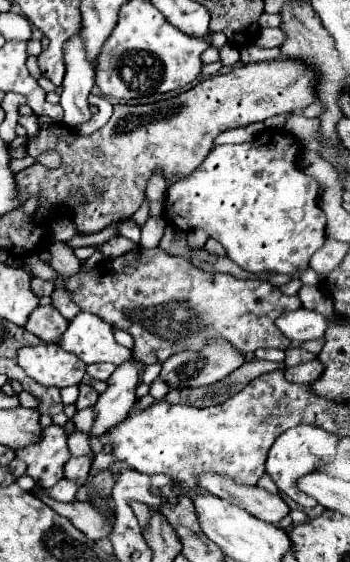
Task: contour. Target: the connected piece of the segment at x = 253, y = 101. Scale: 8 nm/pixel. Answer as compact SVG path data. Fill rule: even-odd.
M276 59L276 61L264 61L264 63L250 63L250 65L234 67L230 73L204 79L196 87L188 89L186 93L172 97L172 101L164 99L164 101L158 101L152 105L116 105L112 119L102 129L98 129L96 133L92 133L88 137L84 137L84 135L74 137L70 127L64 127L58 123L52 125L50 129L40 129L40 135L36 139L30 139L30 143L28 143L28 155L38 157L44 151L56 149L62 157L62 163L58 169L48 169L40 163L34 163L32 167L20 171L16 177L20 199L26 201L30 195L40 191L42 193L40 199L48 199L50 203L62 205L70 197L70 193L80 191L80 195L88 203L74 211L74 223L76 223L78 231L98 233L104 227L108 227L110 223L122 221L136 213L136 209L140 207L140 203L144 199L146 181L150 179L154 169L162 169L166 173L166 177L174 177L174 179L182 179L182 177L190 175L212 151L214 139L222 131L228 131L234 127L246 127L256 121L266 121L268 117L274 117L274 115L284 115L284 113L292 113L298 109L302 111L308 105L318 101L316 85L318 85L318 73L306 61L298 61L298 59L280 59L278 61ZM96 189L102 191L100 197L94 195Z

